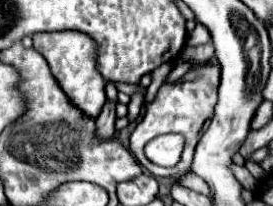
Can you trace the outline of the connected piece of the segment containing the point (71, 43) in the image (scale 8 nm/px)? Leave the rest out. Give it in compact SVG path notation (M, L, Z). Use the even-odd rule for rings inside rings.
M42 32L42 34L34 34L32 38L34 38L34 48L46 58L54 78L68 94L70 102L78 106L84 114L96 118L106 102L106 94L104 94L106 80L102 78L96 66L98 46L94 38L90 38L84 32Z

